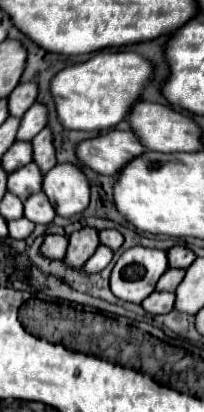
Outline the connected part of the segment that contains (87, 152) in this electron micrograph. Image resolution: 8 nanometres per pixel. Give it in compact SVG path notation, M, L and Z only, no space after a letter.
M121 130L101 132L95 138L81 140L75 148L75 154L83 166L105 176L111 176L113 172L121 170L123 164L127 164L141 152L145 150L137 142L137 138L131 132Z

